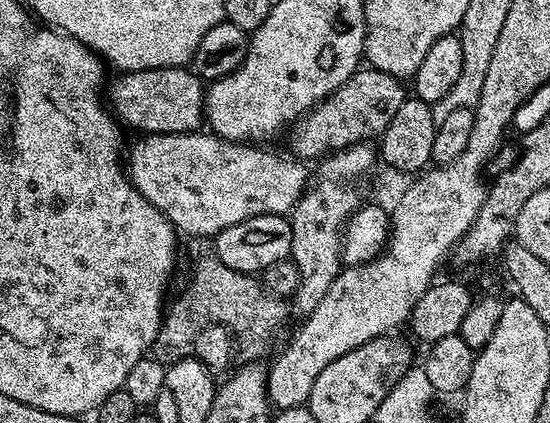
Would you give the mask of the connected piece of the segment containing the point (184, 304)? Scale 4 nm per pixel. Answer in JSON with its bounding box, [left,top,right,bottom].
[151,237,291,373]

